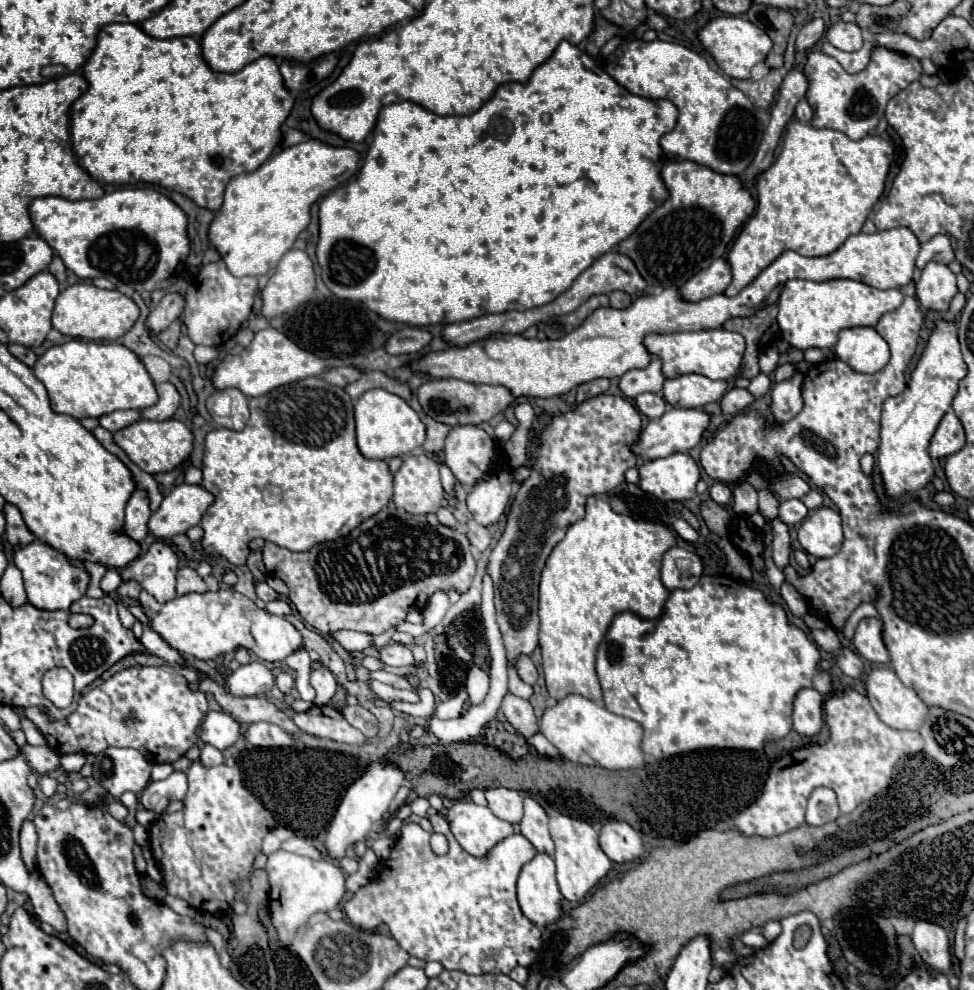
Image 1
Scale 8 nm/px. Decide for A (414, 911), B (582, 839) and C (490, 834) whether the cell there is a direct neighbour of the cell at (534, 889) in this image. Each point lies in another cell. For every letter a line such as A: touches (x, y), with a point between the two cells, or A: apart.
A: touches (517, 898)
B: touches (555, 873)
C: apart

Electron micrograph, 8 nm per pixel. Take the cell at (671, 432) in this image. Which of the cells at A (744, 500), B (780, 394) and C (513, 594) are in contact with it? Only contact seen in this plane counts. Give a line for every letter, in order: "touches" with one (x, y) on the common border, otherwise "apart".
A: apart
B: apart
C: touches (633, 442)

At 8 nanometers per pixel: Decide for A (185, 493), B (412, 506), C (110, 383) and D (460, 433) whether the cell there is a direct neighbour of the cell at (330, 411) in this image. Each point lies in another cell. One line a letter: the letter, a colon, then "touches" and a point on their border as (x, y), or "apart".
A: touches (209, 504)
B: touches (393, 487)
C: apart
D: apart

